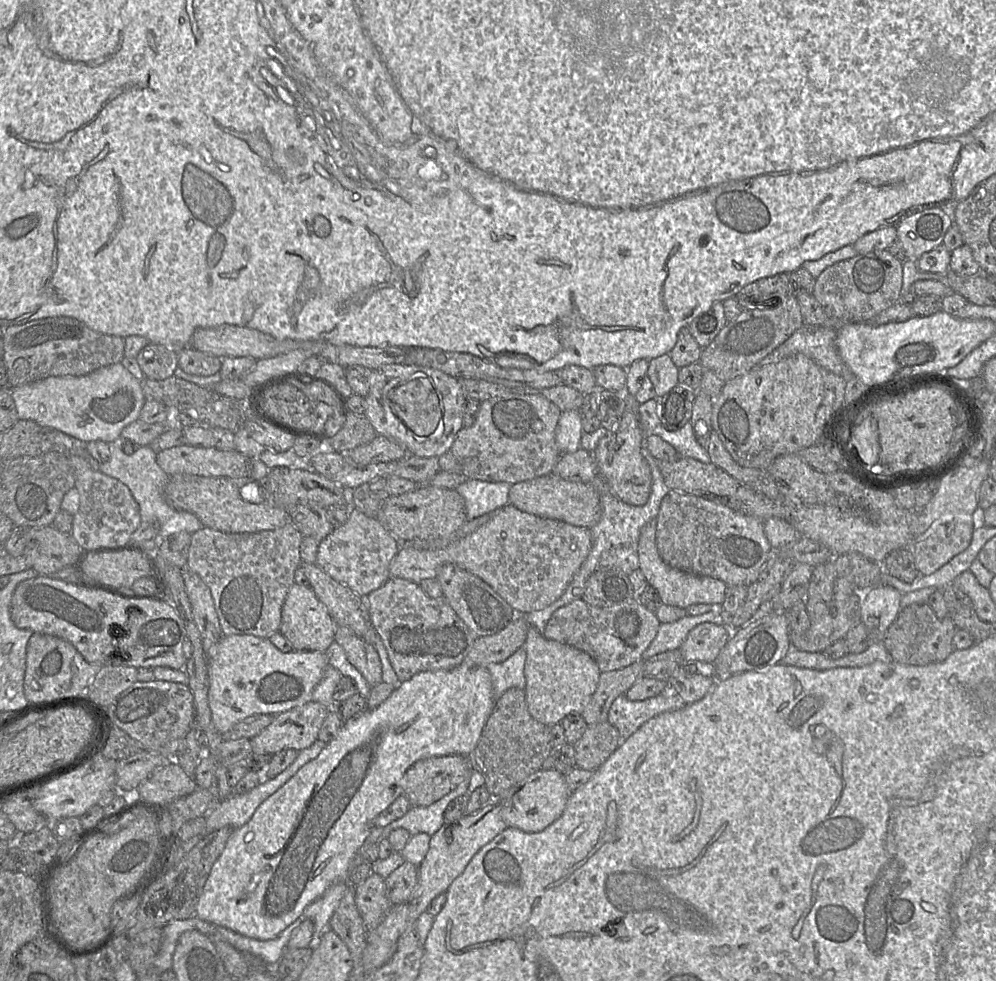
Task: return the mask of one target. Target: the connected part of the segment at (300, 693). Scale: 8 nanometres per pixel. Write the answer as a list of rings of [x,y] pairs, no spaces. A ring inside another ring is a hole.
[[[222,636],[207,653],[208,703],[216,729],[228,734],[237,722],[250,715],[278,715],[306,704],[328,666],[326,652],[292,650],[285,653],[267,638]]]

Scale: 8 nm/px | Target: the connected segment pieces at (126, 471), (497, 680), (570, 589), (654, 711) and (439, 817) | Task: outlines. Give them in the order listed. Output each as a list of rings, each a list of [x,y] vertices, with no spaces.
[[[119,439],[109,444],[110,458],[108,461],[99,464],[98,471],[117,479],[128,487],[139,506],[141,522],[157,523],[159,525],[158,534],[155,536],[156,550],[172,534],[181,531],[192,534],[203,527],[200,520],[194,514],[184,510],[177,510],[165,500],[164,490],[169,481],[169,476],[157,464],[157,453],[149,446],[140,446],[132,455],[126,455],[121,450]]]
[[[522,647],[504,662],[492,663],[487,666],[492,680],[494,703],[510,688],[525,689],[525,661],[526,649]]]
[[[645,439],[643,440],[643,445],[641,447],[641,454],[650,466],[652,476],[651,492],[647,503],[642,506],[627,504],[618,499],[611,492],[608,484],[601,476],[598,475],[593,479],[592,486],[599,493],[602,514],[598,523],[589,528],[592,539],[591,551],[559,599],[542,610],[524,615],[528,624],[531,627],[535,627],[539,632],[544,632],[549,619],[556,610],[575,600],[582,599],[586,582],[596,571],[601,569],[618,569],[629,576],[634,570],[639,568],[638,541],[640,530],[645,524],[657,518],[661,501],[670,491],[664,483],[657,464],[657,459],[651,455],[645,446]]]
[[[675,690],[641,701],[631,701],[623,694],[611,704],[608,722],[618,730],[621,742],[624,742],[651,718],[663,712],[680,710],[685,705]]]
[[[469,778],[465,779],[453,791],[430,806],[411,807],[403,817],[383,828],[379,840],[387,838],[393,830],[398,828],[408,830],[411,836],[420,833],[433,836],[444,825],[444,812],[448,805],[468,792],[469,782]]]

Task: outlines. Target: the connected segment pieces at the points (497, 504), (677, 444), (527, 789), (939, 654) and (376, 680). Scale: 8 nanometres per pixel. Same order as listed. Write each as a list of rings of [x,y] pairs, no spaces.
[[[468,479],[455,490],[464,498],[467,521],[489,514],[509,504],[508,482]]]
[[[690,421],[676,431],[669,431],[659,424],[654,429],[645,433],[645,436],[649,435],[658,435],[672,445],[682,457],[694,458],[706,464],[711,462],[707,449],[697,442]]]
[[[541,769],[495,799],[498,800],[501,818],[508,828],[538,833],[562,815],[570,794],[564,774],[555,769]]]
[[[928,603],[911,604],[900,610],[886,630],[883,643],[893,661],[907,665],[926,665],[941,662],[953,652],[953,637],[957,629],[949,616],[937,617]]]
[[[337,625],[335,641],[372,688],[382,682],[382,666],[373,645],[355,635],[349,628]]]

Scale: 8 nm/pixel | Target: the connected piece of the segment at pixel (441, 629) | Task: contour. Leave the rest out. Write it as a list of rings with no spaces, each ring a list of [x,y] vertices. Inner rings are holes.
[[[389,578],[378,589],[361,596],[361,599],[400,682],[409,680],[419,672],[458,667],[477,638],[444,597],[429,597],[419,583]]]

